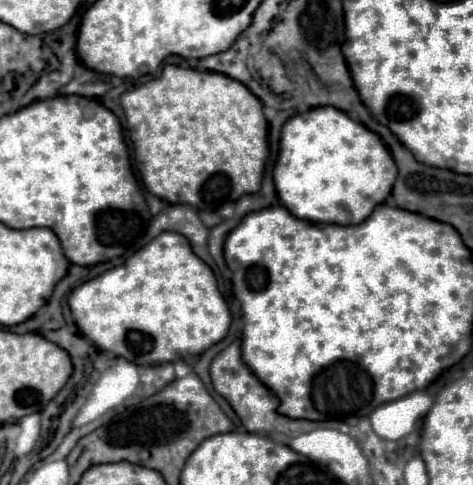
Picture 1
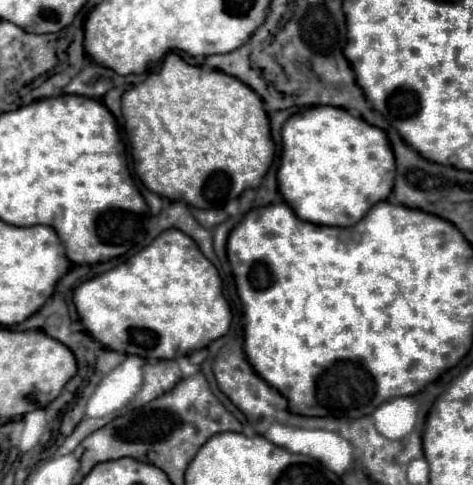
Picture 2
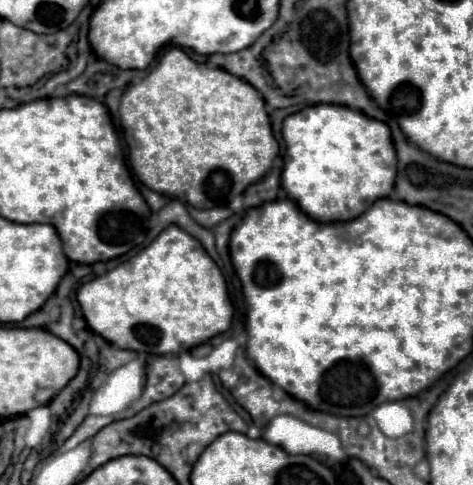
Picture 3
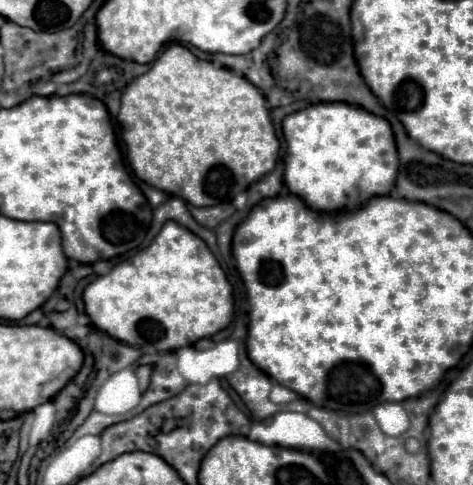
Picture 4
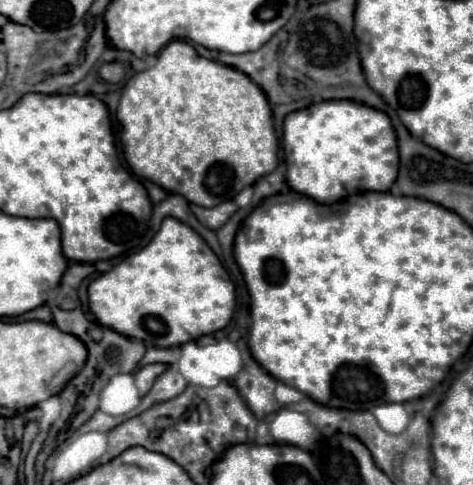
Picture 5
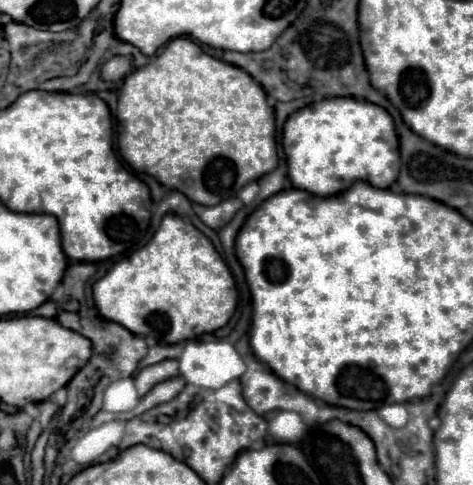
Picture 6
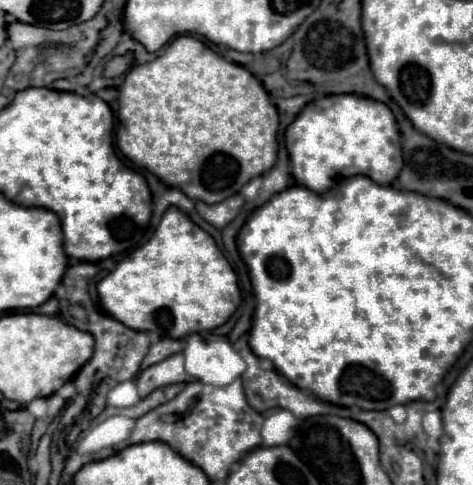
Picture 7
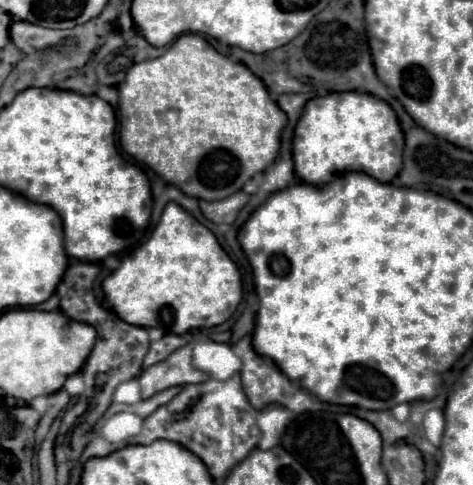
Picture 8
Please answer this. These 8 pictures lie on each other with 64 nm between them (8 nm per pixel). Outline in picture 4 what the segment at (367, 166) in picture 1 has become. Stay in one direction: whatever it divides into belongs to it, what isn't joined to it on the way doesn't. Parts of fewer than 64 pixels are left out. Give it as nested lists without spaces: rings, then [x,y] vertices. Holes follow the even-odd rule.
[[[320,102],[288,114],[282,122],[286,138],[284,184],[316,212],[354,212],[374,196],[390,194],[398,152],[388,120],[344,102]]]

